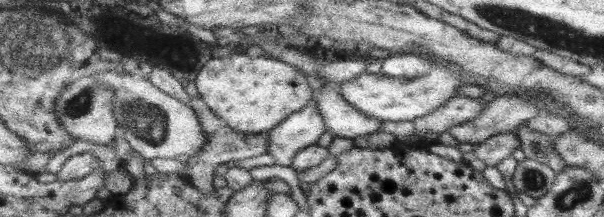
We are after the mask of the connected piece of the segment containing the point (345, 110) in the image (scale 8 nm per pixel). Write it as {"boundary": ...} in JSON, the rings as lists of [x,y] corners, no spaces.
{"boundary":[[[325,86],[318,92],[317,98],[322,116],[335,136],[352,139],[380,132],[383,128],[384,121],[356,108],[338,87]]]}

